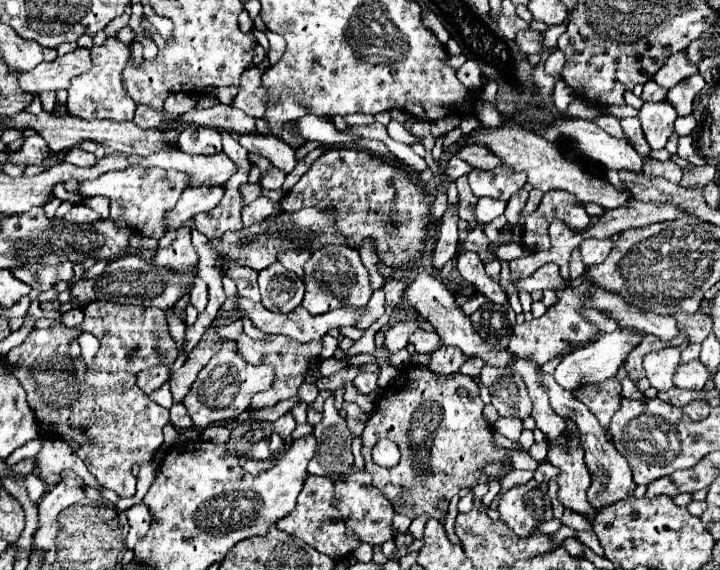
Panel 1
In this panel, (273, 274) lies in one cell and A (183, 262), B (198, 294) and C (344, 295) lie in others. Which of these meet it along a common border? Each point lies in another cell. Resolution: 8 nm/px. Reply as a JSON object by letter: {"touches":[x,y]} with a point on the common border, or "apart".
{"A":"apart","B":"apart","C":{"touches":[303,294]}}

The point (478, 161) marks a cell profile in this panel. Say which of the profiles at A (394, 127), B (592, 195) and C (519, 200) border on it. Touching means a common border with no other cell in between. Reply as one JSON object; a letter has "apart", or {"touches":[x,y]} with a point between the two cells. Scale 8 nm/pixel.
{"A":"apart","B":{"touches":[489,147]},"C":"apart"}

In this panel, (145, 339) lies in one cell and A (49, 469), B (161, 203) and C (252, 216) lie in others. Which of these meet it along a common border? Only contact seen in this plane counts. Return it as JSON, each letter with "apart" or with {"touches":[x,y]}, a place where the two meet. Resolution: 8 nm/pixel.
{"A":{"touches":[78,456]},"B":"apart","C":"apart"}

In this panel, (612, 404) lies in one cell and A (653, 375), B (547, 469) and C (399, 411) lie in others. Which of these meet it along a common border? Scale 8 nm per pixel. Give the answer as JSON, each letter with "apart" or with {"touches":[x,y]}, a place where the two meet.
{"A":"apart","B":"apart","C":"apart"}

